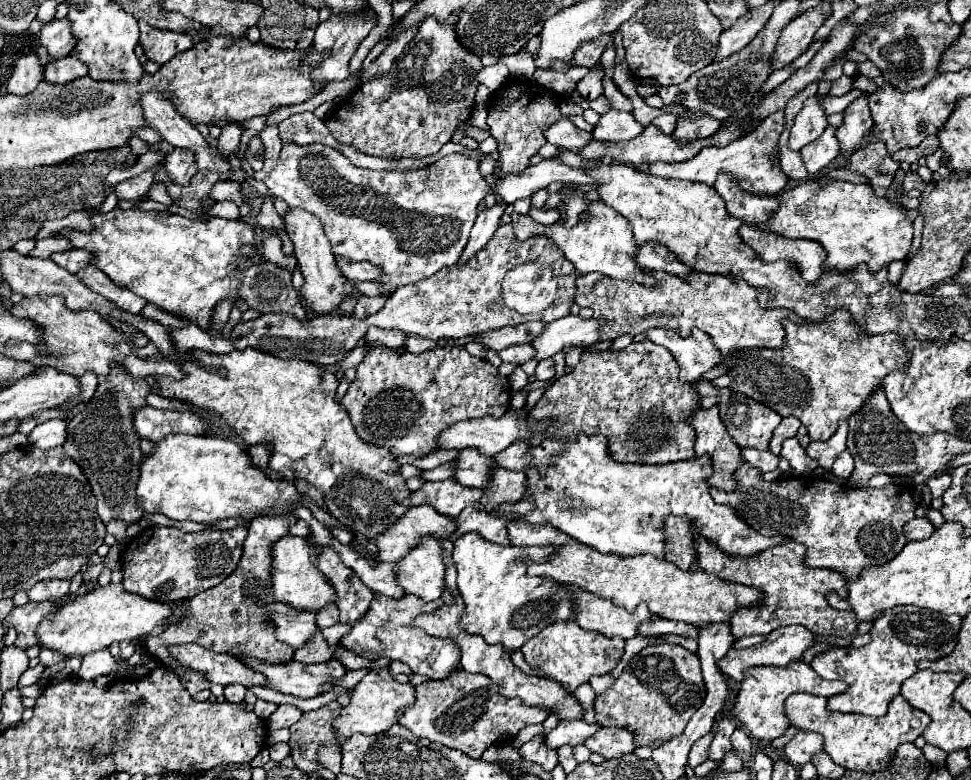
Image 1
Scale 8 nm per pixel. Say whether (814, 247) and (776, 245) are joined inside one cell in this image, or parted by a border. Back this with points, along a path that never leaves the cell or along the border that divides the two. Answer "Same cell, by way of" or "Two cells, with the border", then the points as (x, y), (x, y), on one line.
Same cell, by way of (799, 255)

